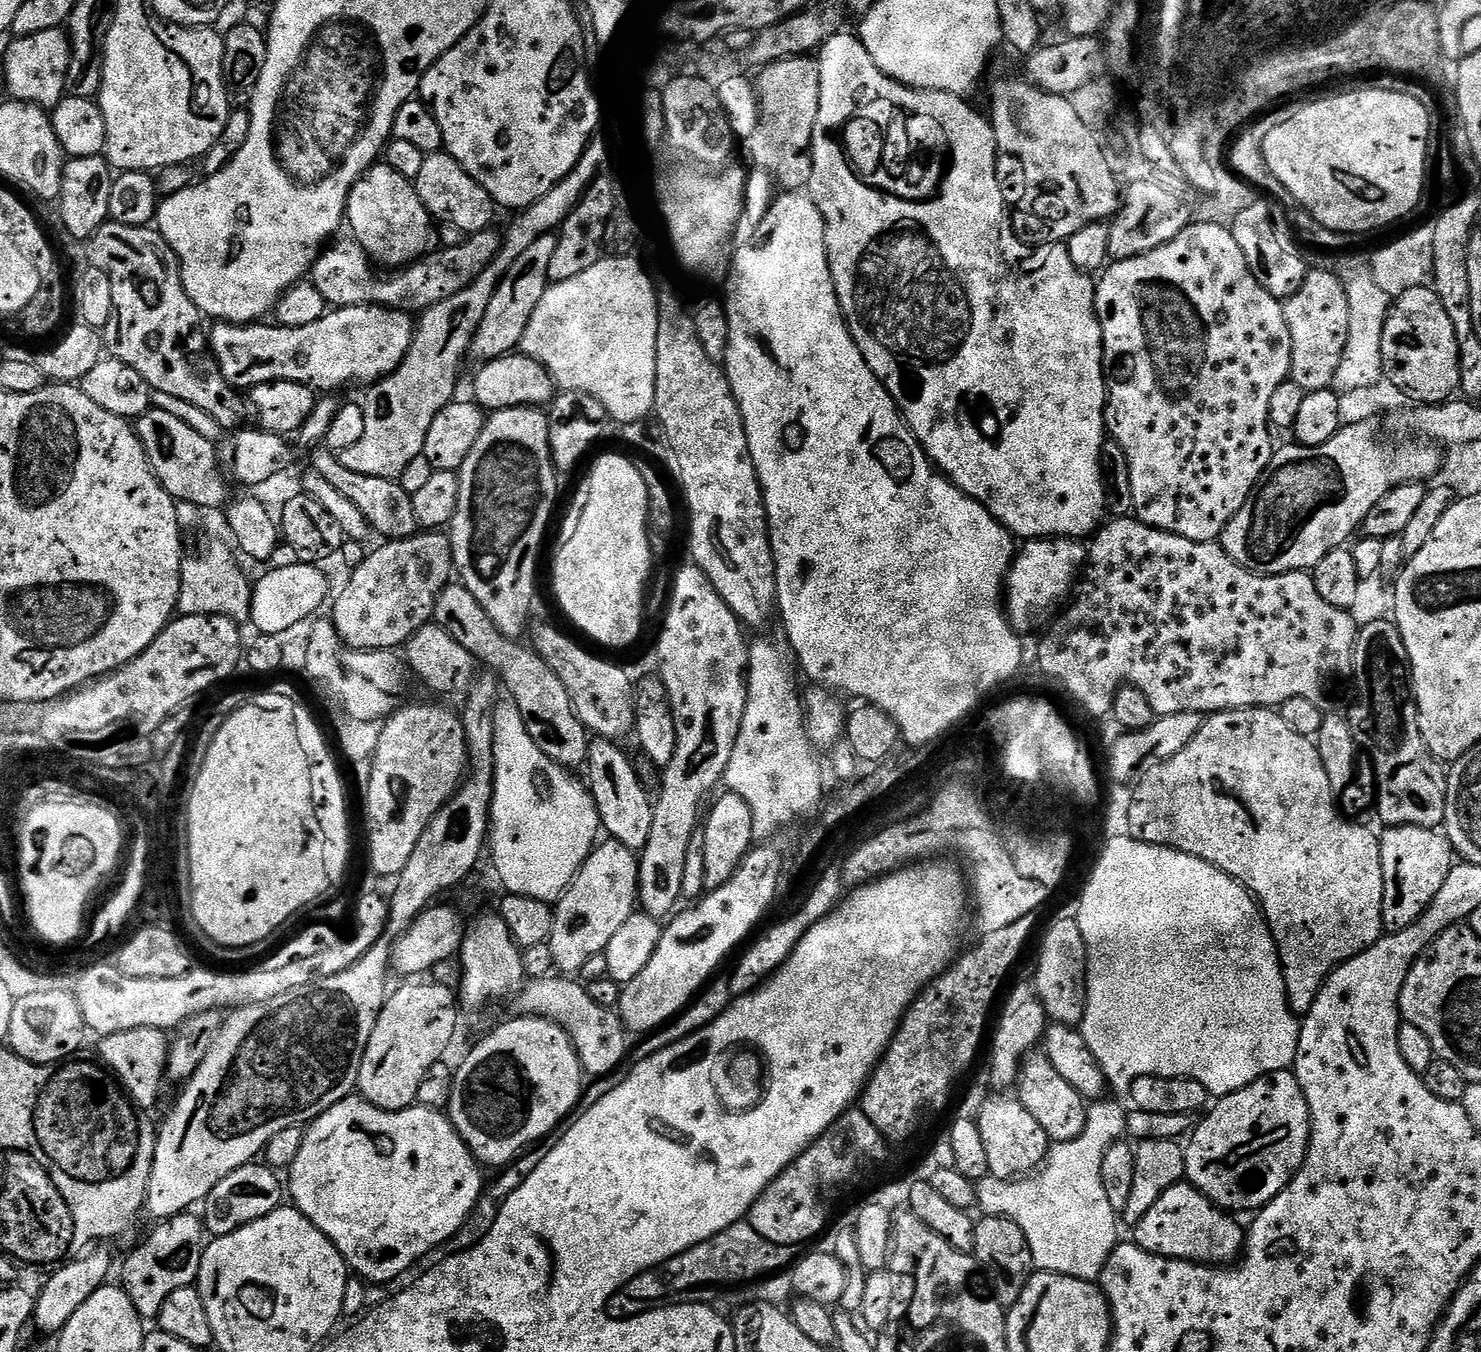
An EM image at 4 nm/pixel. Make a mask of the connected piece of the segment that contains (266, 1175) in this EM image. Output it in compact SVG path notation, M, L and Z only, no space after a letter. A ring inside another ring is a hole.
M253 1162L234 1170L234 1174L226 1174L214 1190L205 1198L202 1205L202 1219L209 1237L215 1238L234 1234L247 1224L266 1218L286 1200L286 1188L278 1177L277 1169L268 1167L264 1162ZM204 1211L204 1212L203 1212Z

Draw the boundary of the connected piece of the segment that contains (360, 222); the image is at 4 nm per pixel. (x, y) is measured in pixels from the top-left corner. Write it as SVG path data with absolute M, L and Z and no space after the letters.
M377 162L365 172L364 177L350 190L348 210L346 213L347 227L352 227L351 239L359 244L373 265L384 270L399 270L429 251L428 239L434 236L434 220L428 215L426 206L418 198L416 185L411 180L402 178L386 162Z

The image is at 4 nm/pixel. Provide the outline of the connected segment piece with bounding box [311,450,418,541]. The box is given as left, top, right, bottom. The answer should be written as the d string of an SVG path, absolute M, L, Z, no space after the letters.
M328 450L313 451L311 456L311 467L314 471L326 478L326 482L335 486L345 498L350 498L350 502L354 502L358 510L362 510L369 529L375 535L377 532L378 535L384 536L380 538L385 541L405 540L416 535L418 525L414 518L412 498L406 494L406 490L402 490L399 482L386 478L370 478L370 474L354 474L354 470L346 470L346 466L342 466L339 455Z

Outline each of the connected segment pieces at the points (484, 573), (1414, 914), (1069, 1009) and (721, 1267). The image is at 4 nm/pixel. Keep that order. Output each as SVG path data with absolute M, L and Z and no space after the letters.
M502 408L485 419L474 450L460 467L458 510L450 525L452 563L463 584L486 610L490 622L501 634L520 638L532 612L532 599L536 596L536 559L556 508L556 464L552 461L548 417L540 408Z
M1388 826L1383 831L1379 833L1384 883L1382 918L1384 932L1389 933L1410 926L1428 909L1430 902L1434 900L1434 894L1442 890L1442 882L1446 882L1450 874L1454 853L1447 836L1435 828Z
M1074 918L1056 920L1040 944L1040 957L1036 960L1036 996L1042 1002L1049 1021L1076 1026L1083 1021L1086 1007L1086 961L1088 951L1082 930Z
M741 1222L722 1230L722 1234L714 1234L714 1238L662 1262L657 1268L638 1274L628 1281L626 1291L630 1298L638 1298L650 1306L656 1306L685 1292L694 1291L695 1288L760 1280L771 1272L780 1272L784 1267L787 1269L797 1256L796 1248L782 1246L778 1242L768 1242L766 1238L762 1238L762 1234L758 1234L758 1230L754 1230L754 1226Z

